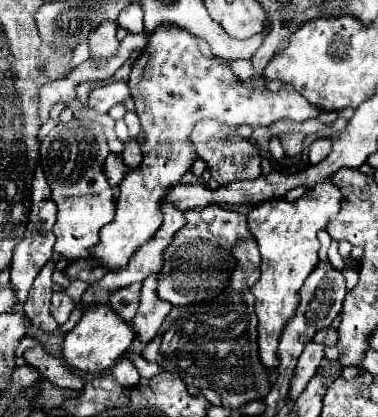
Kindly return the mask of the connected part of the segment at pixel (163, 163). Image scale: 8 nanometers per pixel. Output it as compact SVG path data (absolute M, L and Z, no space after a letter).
M162 24L148 36L142 56L132 66L128 88L136 104L134 110L140 118L140 134L144 138L140 140L142 162L138 168L128 170L120 180L116 218L100 230L100 242L88 250L90 258L108 272L122 270L130 262L132 254L160 228L164 214L162 198L174 184L180 184L182 176L198 158L196 148L190 142L190 132L200 118L214 118L224 126L234 128L240 124L256 128L270 126L282 118L304 122L320 114L316 106L288 84L280 92L264 88L252 92L244 88L232 74L228 62L216 56L206 58L198 50L198 40L174 24Z

